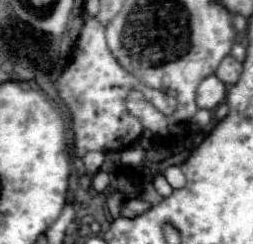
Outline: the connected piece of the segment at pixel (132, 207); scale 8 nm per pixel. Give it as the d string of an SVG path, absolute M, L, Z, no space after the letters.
M128 200L126 206L124 206L124 210L122 210L122 216L126 216L126 218L134 218L134 216L138 216L138 214L144 214L148 208L150 208L148 202Z

